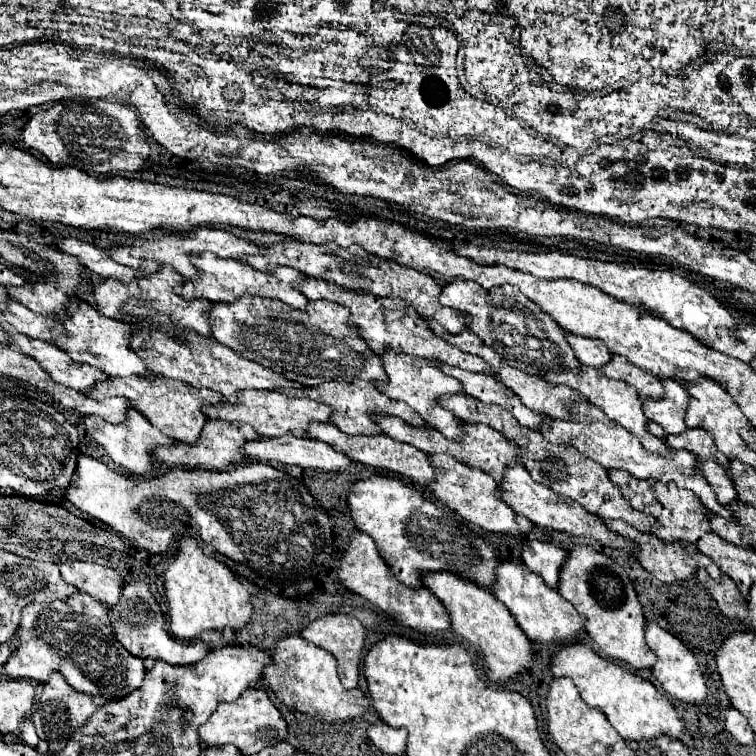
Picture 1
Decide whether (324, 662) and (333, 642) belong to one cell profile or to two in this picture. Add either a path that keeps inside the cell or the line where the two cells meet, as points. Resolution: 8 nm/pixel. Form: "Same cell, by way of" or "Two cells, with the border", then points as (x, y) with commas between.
Two cells, with the border (300, 634), (303, 639), (322, 647), (335, 657), (338, 676), (345, 689), (357, 688)

